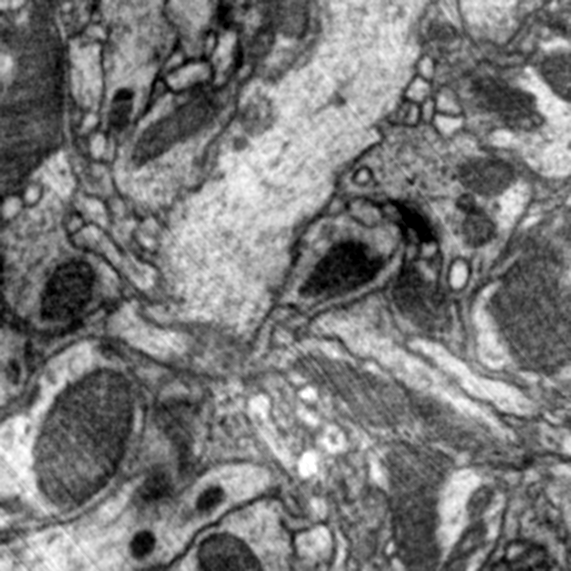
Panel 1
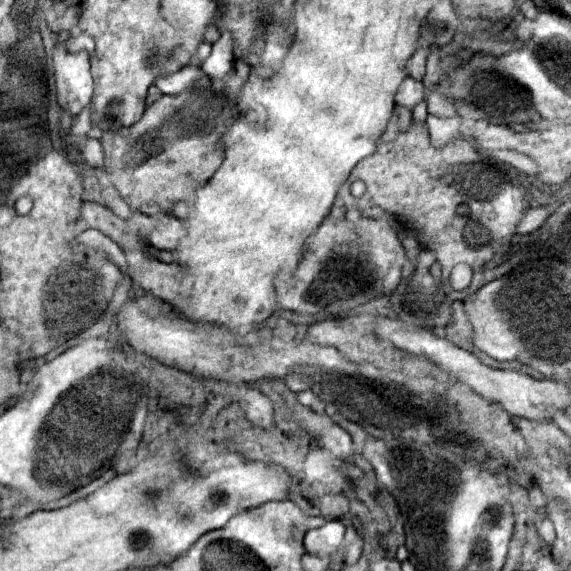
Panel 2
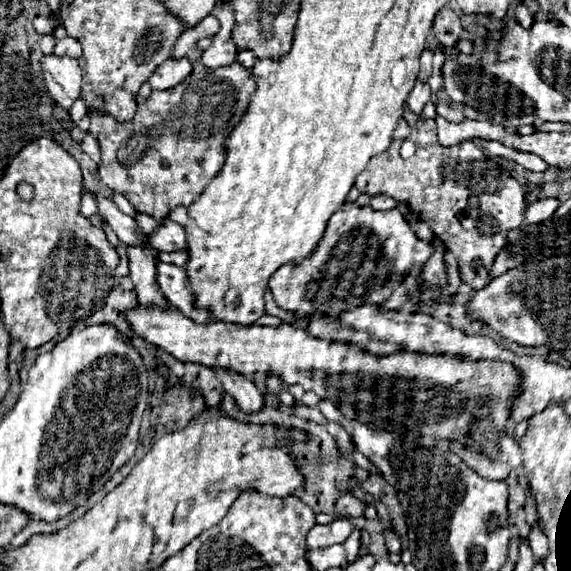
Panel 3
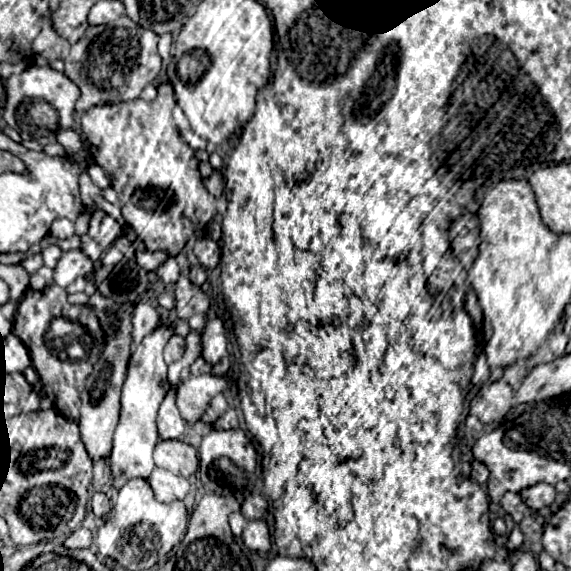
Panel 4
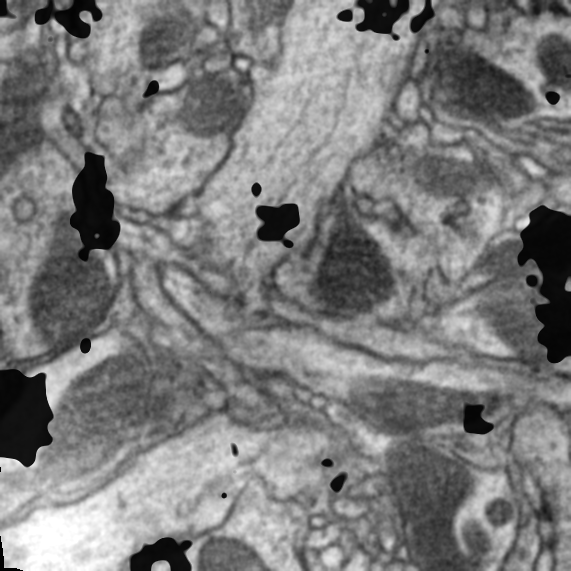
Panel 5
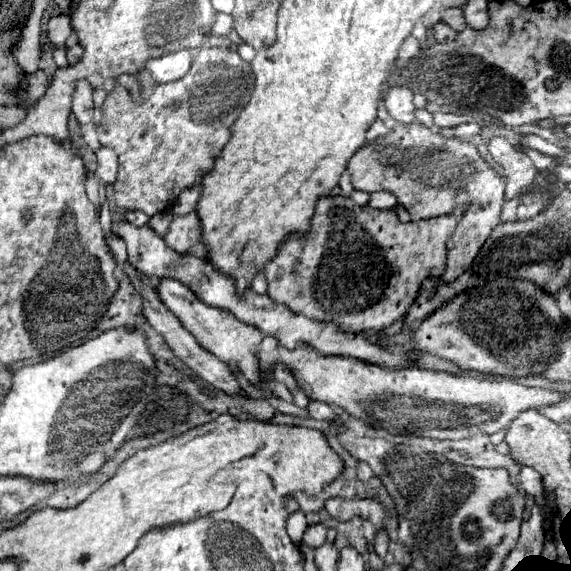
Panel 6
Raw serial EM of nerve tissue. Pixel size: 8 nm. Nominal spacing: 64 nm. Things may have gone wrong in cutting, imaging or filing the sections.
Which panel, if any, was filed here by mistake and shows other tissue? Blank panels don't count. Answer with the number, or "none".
4

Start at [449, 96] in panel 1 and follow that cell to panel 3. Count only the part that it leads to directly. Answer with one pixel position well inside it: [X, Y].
[444, 111]

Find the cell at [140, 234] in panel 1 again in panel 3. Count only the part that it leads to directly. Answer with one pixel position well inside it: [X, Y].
[172, 237]

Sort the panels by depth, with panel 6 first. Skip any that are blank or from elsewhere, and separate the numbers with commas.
6, 5, 3, 2, 1

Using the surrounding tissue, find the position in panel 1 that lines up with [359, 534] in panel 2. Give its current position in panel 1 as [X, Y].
[347, 535]

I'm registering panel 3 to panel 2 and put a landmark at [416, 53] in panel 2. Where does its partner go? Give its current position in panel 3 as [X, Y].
[422, 55]

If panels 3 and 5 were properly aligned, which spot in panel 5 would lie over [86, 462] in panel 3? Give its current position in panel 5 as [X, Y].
[87, 451]

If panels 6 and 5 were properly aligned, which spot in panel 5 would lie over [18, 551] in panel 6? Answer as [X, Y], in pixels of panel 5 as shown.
[19, 543]

